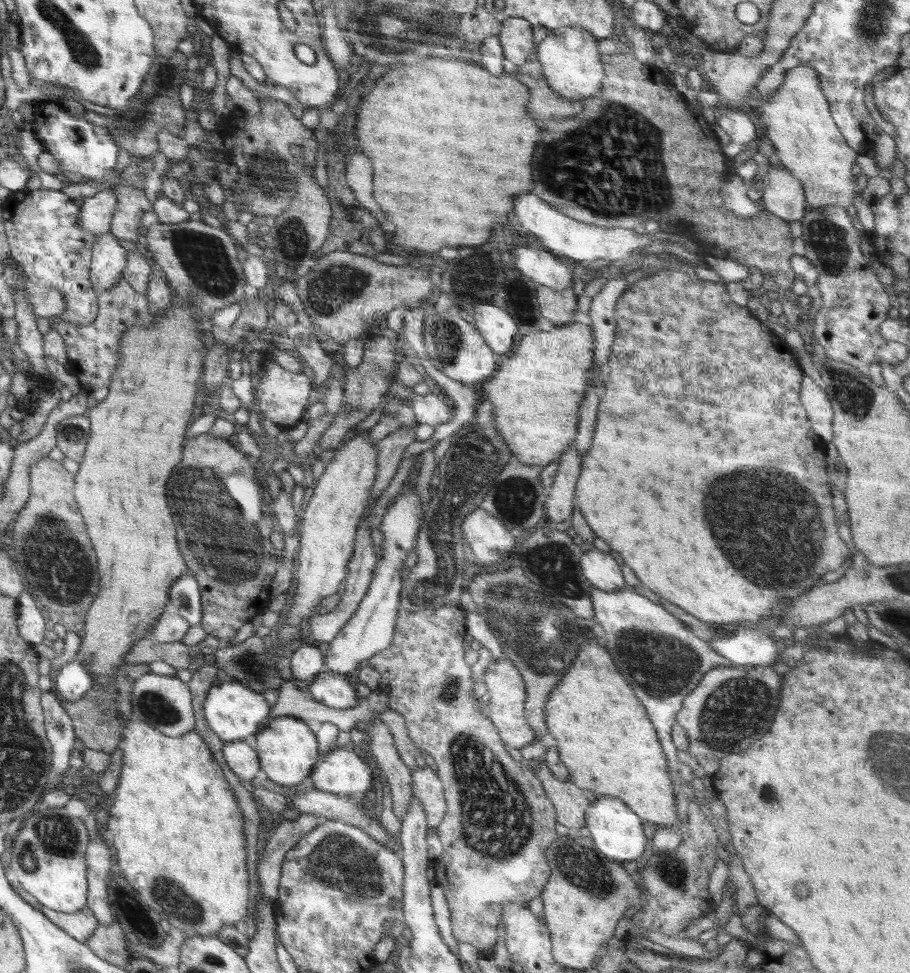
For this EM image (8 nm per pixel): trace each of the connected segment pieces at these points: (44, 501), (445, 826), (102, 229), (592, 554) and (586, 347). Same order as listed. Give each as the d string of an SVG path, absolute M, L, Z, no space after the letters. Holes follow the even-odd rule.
M48 457L30 467L29 472L30 497L24 509L18 513L18 518L7 530L11 557L15 560L16 570L24 576L28 584L25 590L31 594L37 607L46 615L46 619L51 619L54 624L62 624L68 631L76 632L82 638L86 616L89 615L89 609L100 588L96 554L86 534L80 506L76 502L76 478L65 469L61 461L49 460Z
M459 601L446 603L443 607L434 608L430 611L408 612L402 609L397 611L397 621L395 624L395 633L393 641L388 648L376 653L372 658L366 659L363 665L375 668L381 674L381 681L378 684L380 692L386 692L389 696L389 709L399 712L406 721L407 733L412 743L418 747L421 752L426 752L428 756L434 758L436 764L435 772L438 778L442 781L444 787L445 803L447 804L446 812L444 813L441 823L435 828L438 838L442 842L443 852L432 862L431 874L436 879L436 882L443 888L444 896L449 904L451 912L451 928L452 934L456 941L460 943L472 944L479 950L481 957L493 957L494 947L497 942L496 928L500 924L503 913L502 908L497 908L506 903L529 902L536 899L536 896L541 896L544 885L550 878L550 867L547 863L546 854L547 848L559 837L554 826L557 822L557 814L550 799L546 796L546 791L543 788L541 780L527 766L520 762L514 762L504 744L502 744L501 736L498 736L498 729L492 724L491 720L484 718L482 710L478 709L476 700L478 699L473 691L472 673L470 665L464 661L466 656L466 623L465 613ZM476 846L482 846L482 850L476 850Z
M109 189L99 191L92 197L83 199L80 215L81 228L98 236L111 232L110 223L116 210L115 192Z
M596 547L582 554L580 564L583 575L600 590L617 591L626 586L618 562L610 554L596 550Z
M588 322L556 326L550 331L524 335L518 350L504 356L500 368L489 380L479 384L482 400L492 403L492 420L499 435L506 440L511 453L524 465L546 466L572 444L578 432L578 411L587 391L593 364L594 339Z

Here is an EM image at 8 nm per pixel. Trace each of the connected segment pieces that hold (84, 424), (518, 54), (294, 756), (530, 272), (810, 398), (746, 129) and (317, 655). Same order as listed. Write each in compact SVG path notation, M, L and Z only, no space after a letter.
M85 415L64 418L57 426L57 447L71 460L80 464L85 453L88 437L91 436L91 422Z
M519 17L504 20L497 34L501 42L503 54L514 65L528 64L536 54L536 43L533 29L528 21Z
M296 716L269 718L250 741L259 758L262 775L280 786L297 786L307 781L312 769L321 760L317 736Z
M516 246L512 250L512 260L522 274L530 276L542 286L557 291L573 288L575 278L572 270L568 270L568 266L564 266L554 254L542 250L540 246Z
M805 377L802 384L802 392L800 392L800 400L802 406L806 408L812 428L818 436L822 436L824 440L832 438L832 412L834 412L827 392L820 382L810 377Z
M740 107L720 113L714 124L720 126L731 138L731 143L722 147L723 155L728 161L734 159L748 142L757 139L756 126L748 119L747 112Z
M302 644L288 661L288 666L298 680L306 680L306 684L314 680L315 676L324 670L325 658L321 646Z

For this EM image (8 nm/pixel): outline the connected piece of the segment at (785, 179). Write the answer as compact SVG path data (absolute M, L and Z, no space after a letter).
M769 164L761 173L764 193L760 200L763 210L773 212L780 219L792 222L801 220L809 210L802 183L782 166Z

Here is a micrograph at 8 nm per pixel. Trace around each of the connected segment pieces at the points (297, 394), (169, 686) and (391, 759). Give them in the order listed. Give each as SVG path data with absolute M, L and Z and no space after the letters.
M267 355L263 360L261 374L254 378L256 408L262 419L268 418L281 428L293 427L296 423L301 422L308 407L310 390L312 390L309 373L294 373L282 369L271 356Z
M153 671L141 676L133 686L131 696L131 720L142 721L160 730L162 734L176 738L195 727L195 716L188 683L175 675L160 675Z
M377 714L369 724L360 725L358 731L366 733L370 738L371 756L375 767L380 768L379 771L386 776L390 784L393 812L398 820L403 820L413 799L412 771L398 756L390 729L379 716L380 714Z

